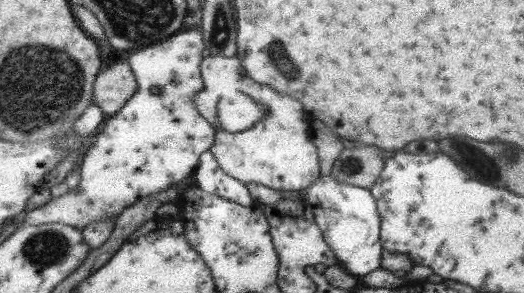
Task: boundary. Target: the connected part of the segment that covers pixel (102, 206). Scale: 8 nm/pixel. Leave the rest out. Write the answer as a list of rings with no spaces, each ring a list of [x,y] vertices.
[[[193,26],[131,55],[127,64],[134,72],[138,91],[123,108],[107,116],[84,149],[78,191],[69,189],[65,195],[29,211],[22,224],[63,223],[81,231],[89,223],[115,222],[118,214],[139,198],[187,179],[201,154],[214,145],[216,135],[214,125],[199,114],[194,103],[194,96],[204,88],[200,71],[203,50],[202,28]]]

